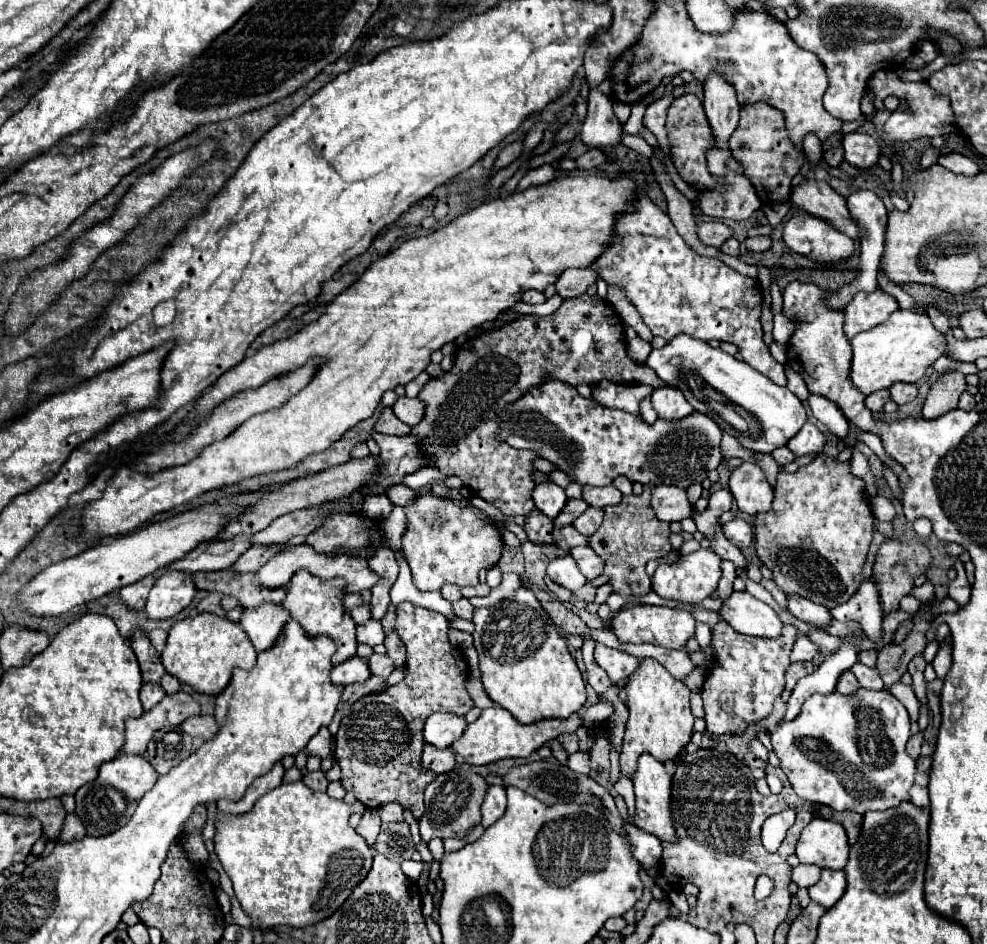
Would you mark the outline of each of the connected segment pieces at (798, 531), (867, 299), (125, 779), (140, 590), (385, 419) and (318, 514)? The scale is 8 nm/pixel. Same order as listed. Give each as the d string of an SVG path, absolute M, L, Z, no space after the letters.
M821 453L795 473L779 471L771 511L755 517L755 551L761 563L773 573L777 587L787 597L799 595L833 609L835 601L847 601L859 587L861 567L873 539L873 523L875 517L865 493L865 481L851 473L849 461L839 463L835 457Z
M877 289L873 293L857 293L851 303L843 309L845 323L843 331L847 339L853 339L861 331L869 331L875 325L883 323L899 305L893 295Z
M119 755L113 761L103 763L97 779L83 785L75 793L75 801L77 801L75 815L83 821L87 835L103 837L103 835L109 835L109 833L117 831L119 827L123 827L131 819L139 799L155 785L157 777L159 775L155 773L155 769L151 767L151 763L145 757Z
M145 577L133 585L127 585L127 587L121 587L119 589L119 597L121 601L125 603L125 607L129 611L141 611L143 605L145 605L145 599L147 599L147 593L149 589L153 587L155 579L153 577Z
M387 407L387 409L381 413L379 421L375 423L375 431L385 433L385 435L409 435L411 427L409 427L407 423L399 421L399 419L393 415L393 411Z
M309 507L309 509L301 509L301 511L281 515L267 529L255 533L251 537L251 545L261 545L261 547L283 545L283 543L287 543L289 539L293 539L297 535L305 537L321 525L321 519L327 513L331 513L331 509Z

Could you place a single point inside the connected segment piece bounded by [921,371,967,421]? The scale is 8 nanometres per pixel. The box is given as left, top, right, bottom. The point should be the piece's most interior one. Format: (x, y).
(943, 396)

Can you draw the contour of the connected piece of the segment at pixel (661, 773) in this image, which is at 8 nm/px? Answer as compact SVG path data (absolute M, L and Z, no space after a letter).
M645 753L637 761L637 771L633 775L633 785L635 785L635 827L659 837L661 841L673 841L673 823L671 823L671 813L669 813L669 801L671 801L671 777L667 775L665 767L661 761L653 759L653 755Z

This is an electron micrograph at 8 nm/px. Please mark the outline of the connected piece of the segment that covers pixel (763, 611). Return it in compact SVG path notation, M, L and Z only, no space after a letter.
M747 591L733 593L723 605L721 617L739 633L753 637L775 639L783 629L779 615L767 603L751 597Z

